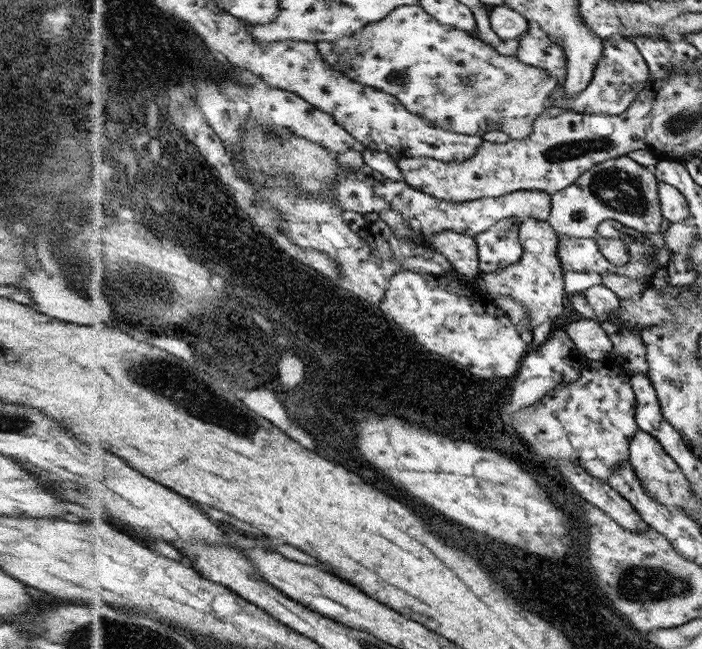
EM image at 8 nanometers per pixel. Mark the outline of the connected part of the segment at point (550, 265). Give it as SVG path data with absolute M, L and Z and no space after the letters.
M523 219L519 228L519 243L523 248L521 259L500 271L480 273L477 276L477 285L484 297L495 300L498 295L511 296L511 300L521 304L527 310L529 323L524 328L516 326L521 335L544 324L550 318L558 320L564 312L565 286L563 268L556 252L558 239L557 232L547 220Z

